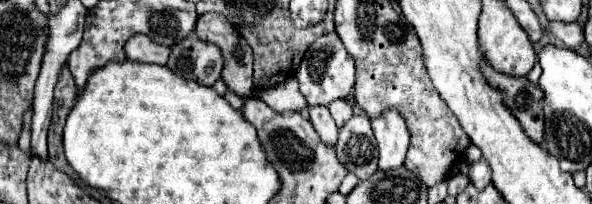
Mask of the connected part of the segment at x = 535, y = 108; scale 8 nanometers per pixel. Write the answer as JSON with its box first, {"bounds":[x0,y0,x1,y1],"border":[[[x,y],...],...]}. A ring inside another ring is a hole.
{"bounds":[483,64,545,144],"border":[[[489,64],[483,66],[483,74],[487,76],[491,86],[501,90],[507,108],[511,108],[527,136],[537,144],[543,142],[545,116],[541,116],[541,88],[537,88],[537,84],[531,84],[525,76],[505,76],[503,72],[493,70]]]}

